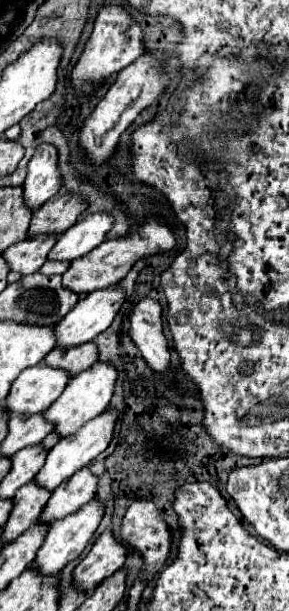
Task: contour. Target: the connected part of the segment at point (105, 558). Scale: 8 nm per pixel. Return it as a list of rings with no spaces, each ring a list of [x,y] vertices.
[[[105,529],[93,543],[89,555],[75,569],[75,589],[93,591],[103,579],[123,567],[127,547],[115,539],[111,529]]]

